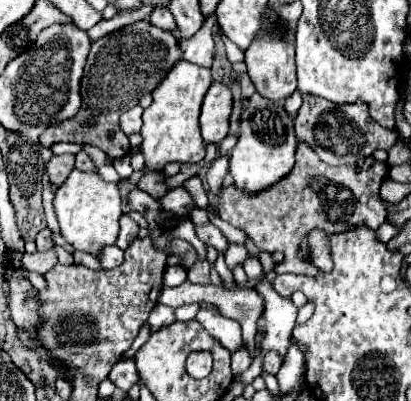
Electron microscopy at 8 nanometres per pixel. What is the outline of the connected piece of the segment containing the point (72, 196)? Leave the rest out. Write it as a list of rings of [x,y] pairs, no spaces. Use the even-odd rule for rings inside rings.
[[[73,169],[65,183],[55,191],[53,209],[61,227],[61,235],[79,251],[99,253],[103,245],[113,245],[119,233],[119,217],[123,215],[121,197],[115,183],[103,181],[97,173]]]

